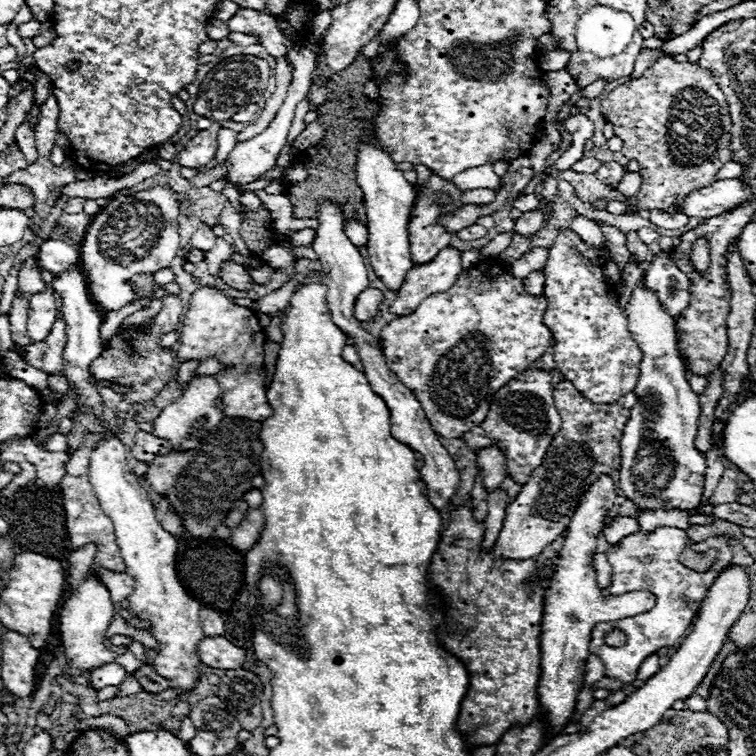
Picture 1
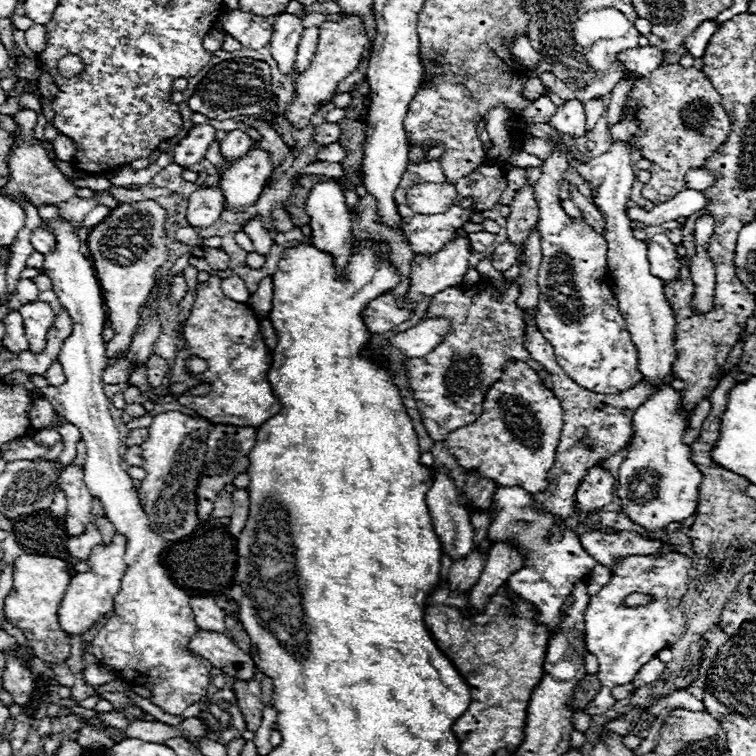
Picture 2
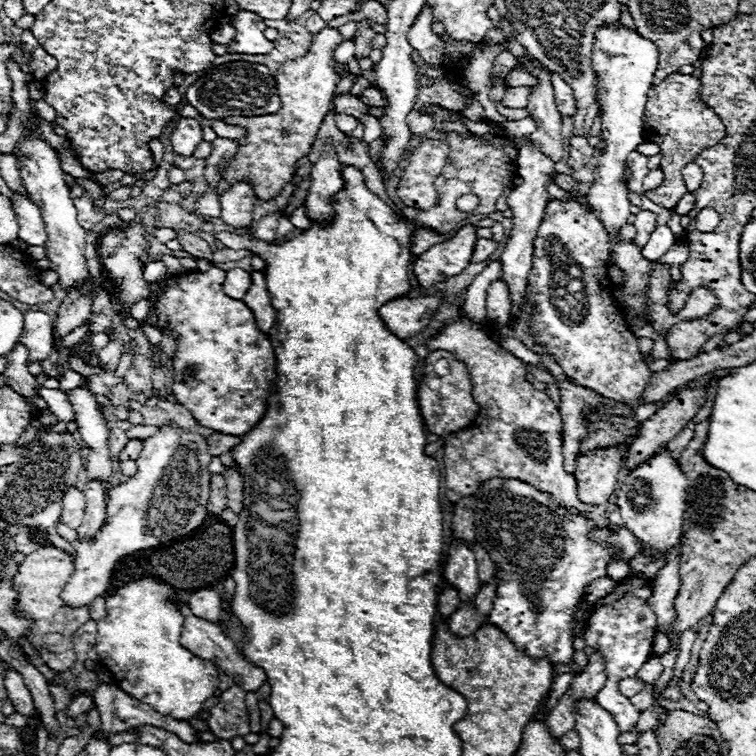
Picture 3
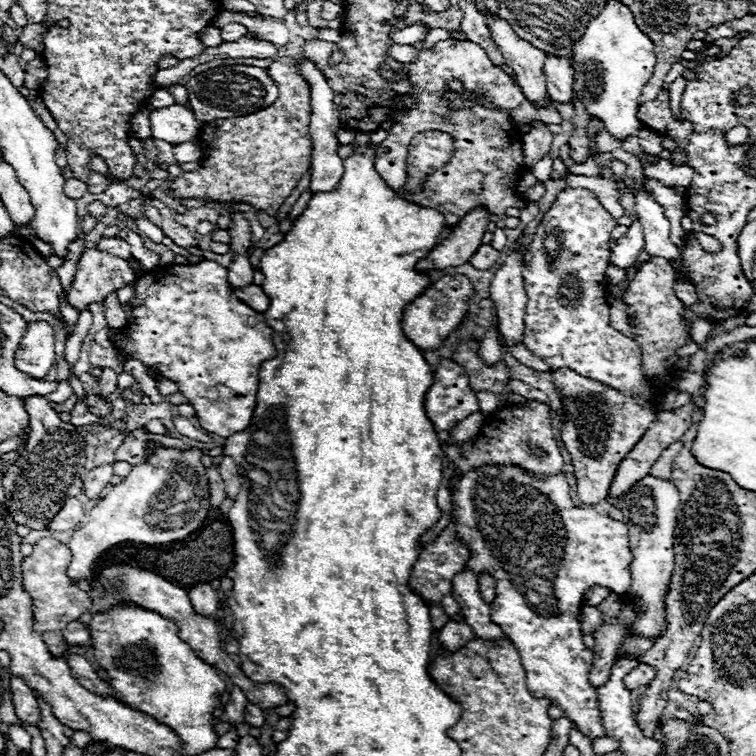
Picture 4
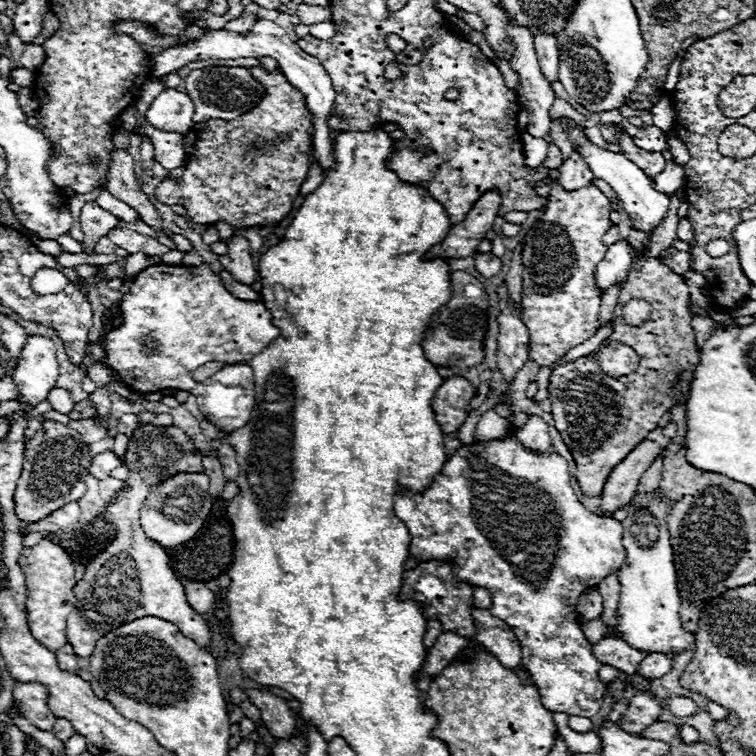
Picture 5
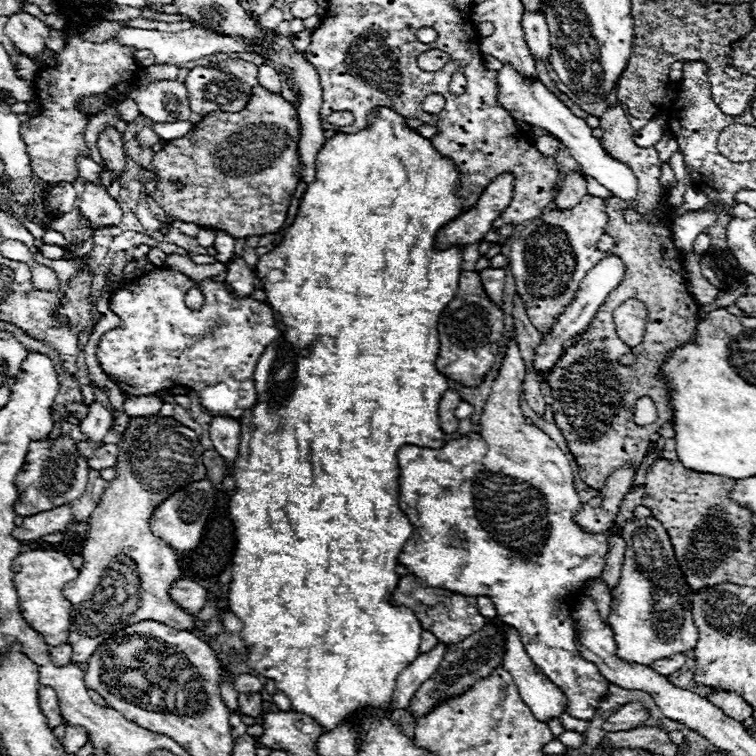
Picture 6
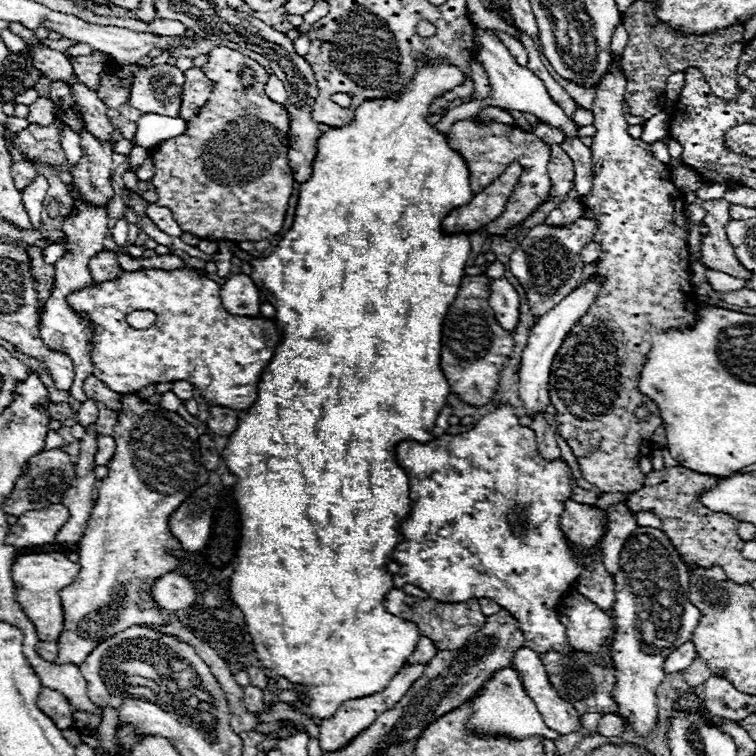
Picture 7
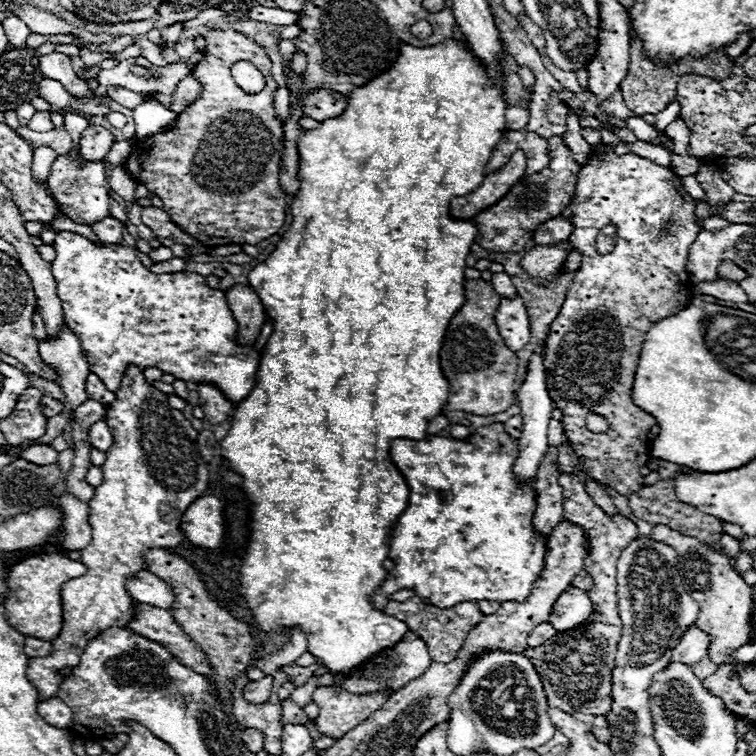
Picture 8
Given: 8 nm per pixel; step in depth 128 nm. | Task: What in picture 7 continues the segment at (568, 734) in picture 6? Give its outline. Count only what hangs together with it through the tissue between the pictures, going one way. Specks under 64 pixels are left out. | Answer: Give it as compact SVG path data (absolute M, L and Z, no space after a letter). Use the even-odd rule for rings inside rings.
M506 666L498 670L490 682L486 682L480 690L480 696L474 696L474 714L468 724L470 730L478 730L482 734L508 734L514 738L524 738L524 736L542 736L546 740L558 740L562 734L550 730L542 716L538 714L536 706L532 700L526 696L524 686L518 678L518 672L512 666Z

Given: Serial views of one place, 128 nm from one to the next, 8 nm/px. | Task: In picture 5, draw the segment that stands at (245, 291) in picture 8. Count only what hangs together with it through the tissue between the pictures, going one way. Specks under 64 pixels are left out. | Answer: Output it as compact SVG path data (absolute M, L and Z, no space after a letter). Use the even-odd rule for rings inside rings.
M238 232L228 240L228 252L224 256L220 256L220 262L222 262L224 270L228 270L232 274L232 278L240 284L250 286L258 278L258 270L252 262L250 244Z

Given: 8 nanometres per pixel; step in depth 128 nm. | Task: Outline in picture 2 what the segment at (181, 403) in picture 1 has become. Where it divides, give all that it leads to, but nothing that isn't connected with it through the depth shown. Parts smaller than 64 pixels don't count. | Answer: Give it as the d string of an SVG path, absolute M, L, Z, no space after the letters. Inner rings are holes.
M178 410L162 412L152 418L148 426L148 440L142 444L144 450L144 470L146 478L136 488L150 516L150 526L160 532L166 540L180 540L188 536L198 526L196 516L196 478L204 468L204 454L206 454L206 438L212 420L202 416L188 416Z

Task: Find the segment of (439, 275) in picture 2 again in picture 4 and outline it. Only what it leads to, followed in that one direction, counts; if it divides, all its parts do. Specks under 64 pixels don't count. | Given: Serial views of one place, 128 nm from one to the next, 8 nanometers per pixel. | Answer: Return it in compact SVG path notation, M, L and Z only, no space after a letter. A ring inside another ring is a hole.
M476 208L474 212L464 216L442 244L432 248L428 256L418 260L416 270L430 272L466 264L470 256L474 256L474 252L478 250L478 244L482 244L482 236L488 226L488 218L484 214L486 214L484 208L482 210Z

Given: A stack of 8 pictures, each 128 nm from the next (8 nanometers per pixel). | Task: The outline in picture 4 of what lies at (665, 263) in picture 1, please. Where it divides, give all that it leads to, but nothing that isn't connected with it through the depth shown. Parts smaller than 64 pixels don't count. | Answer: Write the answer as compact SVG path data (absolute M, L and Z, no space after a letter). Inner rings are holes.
M644 188L636 190L634 198L636 212L646 236L644 252L648 256L660 256L666 260L678 256L680 250L670 242L670 222L664 218L664 208L658 202L654 202Z

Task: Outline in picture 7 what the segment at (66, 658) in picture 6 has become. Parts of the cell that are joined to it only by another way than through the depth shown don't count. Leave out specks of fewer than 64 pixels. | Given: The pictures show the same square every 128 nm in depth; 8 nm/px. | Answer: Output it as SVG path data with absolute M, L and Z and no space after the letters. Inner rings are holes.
M38 642L38 654L48 662L56 662L56 658L58 658L58 642Z

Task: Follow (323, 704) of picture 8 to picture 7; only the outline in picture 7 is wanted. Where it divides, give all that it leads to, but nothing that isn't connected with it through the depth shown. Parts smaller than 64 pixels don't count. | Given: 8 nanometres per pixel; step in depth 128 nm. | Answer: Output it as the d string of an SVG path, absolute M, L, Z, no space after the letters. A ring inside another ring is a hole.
M410 664L410 666L402 668L402 670L390 680L390 684L386 686L386 690L382 690L382 692L374 694L374 696L368 696L368 698L346 700L346 702L338 708L338 712L336 712L332 718L322 720L322 724L320 724L320 736L318 736L318 740L320 740L322 752L324 752L324 754L326 754L326 752L338 752L338 750L342 750L344 746L348 746L348 744L350 744L362 730L366 730L382 712L394 708L394 706L404 698L404 694L412 688L412 684L424 674L424 670L426 670L426 664Z

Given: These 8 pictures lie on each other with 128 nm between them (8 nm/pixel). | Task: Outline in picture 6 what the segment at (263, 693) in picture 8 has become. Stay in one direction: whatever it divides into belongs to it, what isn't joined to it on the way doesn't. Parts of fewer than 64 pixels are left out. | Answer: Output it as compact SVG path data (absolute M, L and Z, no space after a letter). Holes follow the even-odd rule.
M238 694L238 706L242 714L256 718L262 712L262 696L260 694Z

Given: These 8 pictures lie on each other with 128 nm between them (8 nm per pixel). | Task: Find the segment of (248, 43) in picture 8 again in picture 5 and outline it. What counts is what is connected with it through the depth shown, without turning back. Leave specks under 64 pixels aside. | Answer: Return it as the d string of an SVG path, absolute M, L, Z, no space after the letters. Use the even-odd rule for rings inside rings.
M256 66L256 68L250 68L250 72L252 72L258 80L262 80L262 84L264 84L264 88L266 88L266 96L260 100L260 104L258 104L256 108L252 108L250 112L234 118L234 120L208 120L208 122L196 124L196 126L192 128L192 132L188 132L188 134L184 136L184 148L186 148L186 164L184 164L184 166L186 166L186 170L184 170L182 178L178 178L178 180L166 178L166 180L162 180L162 182L158 184L158 188L156 188L156 200L164 202L164 204L170 204L170 206L172 206L172 204L184 206L186 212L188 212L188 218L190 218L192 222L196 222L196 224L214 224L214 222L218 222L218 220L226 220L226 222L230 222L234 228L240 228L240 226L268 226L268 224L276 224L276 222L280 222L282 218L286 218L286 214L292 210L292 204L294 204L294 200L296 200L296 196L298 196L298 192L300 192L300 186L302 186L302 182L304 182L306 176L308 176L308 168L310 168L308 152L310 152L310 128L312 128L312 122L310 122L310 112L306 110L304 94L286 80L286 76L282 74L282 68L278 68L276 72L266 72L264 68Z

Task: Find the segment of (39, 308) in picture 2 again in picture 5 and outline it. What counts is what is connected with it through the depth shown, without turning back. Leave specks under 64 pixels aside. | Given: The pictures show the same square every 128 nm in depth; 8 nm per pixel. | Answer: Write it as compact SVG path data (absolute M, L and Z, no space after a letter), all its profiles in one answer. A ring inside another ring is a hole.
M28 336L14 370L14 382L20 390L20 402L36 406L56 388L58 362L56 346L46 336Z

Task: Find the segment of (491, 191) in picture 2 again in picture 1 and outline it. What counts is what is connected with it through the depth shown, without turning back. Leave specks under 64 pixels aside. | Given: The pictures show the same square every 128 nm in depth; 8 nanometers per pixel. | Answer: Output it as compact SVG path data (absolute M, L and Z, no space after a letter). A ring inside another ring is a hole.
M434 174L430 178L430 184L426 190L422 190L422 192L416 190L416 204L412 210L410 224L408 224L410 256L416 266L434 260L434 256L440 250L448 248L448 244L450 244L452 234L444 232L442 226L436 224L436 218L446 210L454 210L454 208L462 206L462 202L460 202L460 198L454 196L454 200L448 202L448 206L438 206L438 204L434 204L434 192L450 194L452 188L454 188L452 182L446 182Z

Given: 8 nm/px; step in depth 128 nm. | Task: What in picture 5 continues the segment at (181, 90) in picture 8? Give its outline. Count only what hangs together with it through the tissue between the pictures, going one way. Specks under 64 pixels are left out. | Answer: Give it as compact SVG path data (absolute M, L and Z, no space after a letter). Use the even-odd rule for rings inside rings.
M210 66L194 70L184 80L186 94L194 102L194 122L206 122L210 118L234 120L254 108L266 94L266 88L250 74L248 68L228 68L228 66Z

